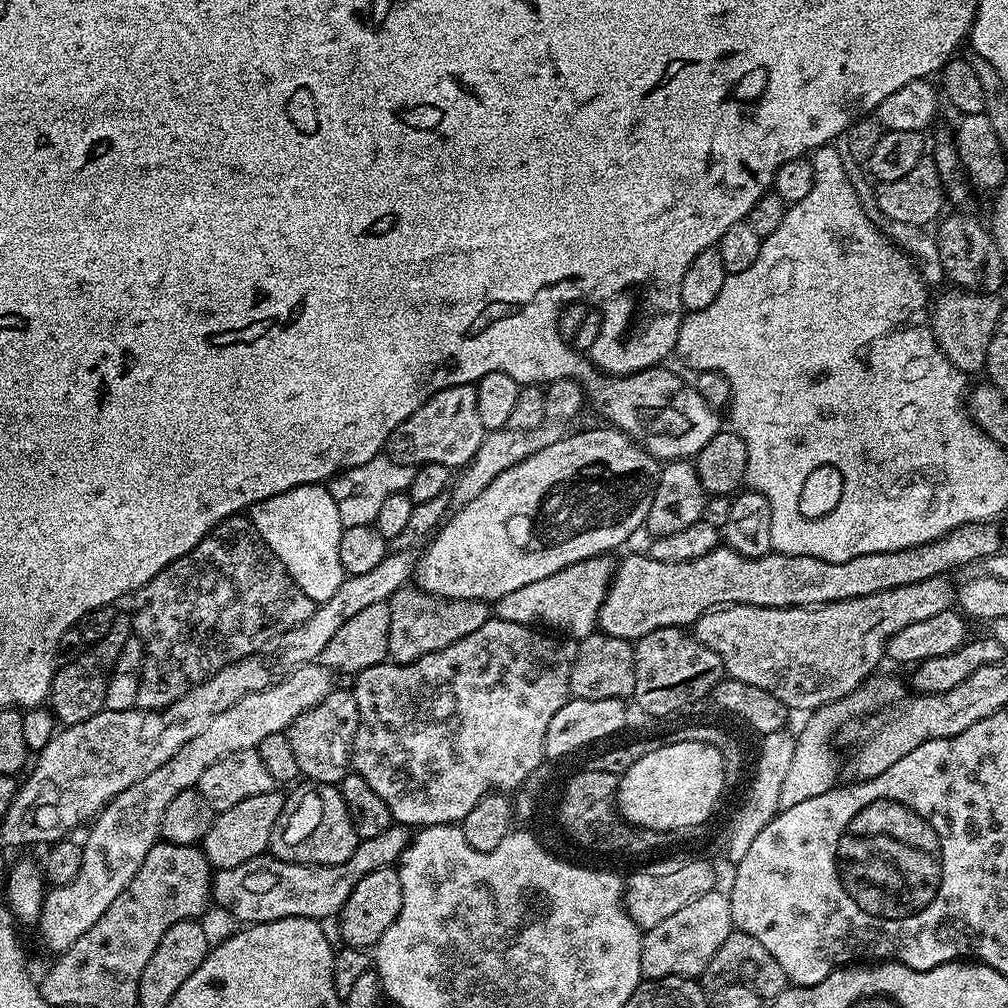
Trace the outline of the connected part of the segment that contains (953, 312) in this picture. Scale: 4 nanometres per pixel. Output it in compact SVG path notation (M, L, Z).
M951 290L935 297L930 308L930 327L936 344L940 347L940 355L956 367L959 372L984 372L986 352L990 350L990 338L994 338L994 330L998 326L998 318L1006 310L996 294L986 292L969 292L967 290Z

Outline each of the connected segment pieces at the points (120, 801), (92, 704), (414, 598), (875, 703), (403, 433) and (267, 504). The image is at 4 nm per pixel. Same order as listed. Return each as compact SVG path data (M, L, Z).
M313 662L295 668L289 676L266 690L238 698L238 702L234 702L230 710L222 710L222 714L218 714L214 722L202 730L202 734L190 738L186 746L178 749L170 762L162 762L158 770L146 774L146 778L134 782L134 786L122 790L122 794L104 805L99 816L91 821L87 829L88 837L83 837L82 870L78 870L78 878L45 891L38 929L41 942L52 954L65 952L74 946L74 942L78 942L78 938L82 938L82 934L86 934L86 930L90 930L90 926L94 926L94 922L98 922L98 918L110 910L110 902L114 902L114 898L126 890L130 878L138 874L146 854L150 854L152 847L161 839L160 827L166 806L170 806L170 802L174 802L182 790L196 788L202 774L206 774L214 762L226 758L226 754L257 749L262 738L279 732L287 733L298 714L310 710L328 696L334 687L332 680L333 673L323 663Z
M117 614L114 626L110 626L106 638L102 638L97 644L88 644L82 655L74 658L74 662L57 667L56 673L52 675L50 707L52 715L61 725L86 722L86 718L94 718L94 714L105 711L106 686L114 670L114 662L118 662L122 646L126 646L126 642L133 635L131 615Z
M415 586L399 588L387 604L390 606L388 655L397 664L409 664L426 654L446 650L446 646L466 638L466 634L474 634L490 618L489 601L447 600Z
M873 674L859 684L852 693L836 700L833 704L823 704L815 709L812 716L804 724L804 729L796 736L796 749L794 750L794 763L786 774L782 785L782 796L780 798L781 809L790 806L798 806L798 802L806 802L806 798L814 798L818 794L826 794L837 785L836 775L842 772L836 762L836 752L832 749L832 735L843 726L847 720L855 716L867 717L881 710L895 705L905 699L904 684L896 676L880 676Z
M459 384L436 392L425 404L418 406L418 410L414 410L406 422L396 427L388 439L386 452L405 466L441 464L459 470L476 457L485 435L482 421L478 419L478 394L475 387Z
M323 483L294 486L282 494L274 494L253 504L246 515L254 530L274 550L278 562L286 566L290 578L316 604L324 604L342 586L346 575L342 558L338 558L338 542L345 526L338 518L338 506Z

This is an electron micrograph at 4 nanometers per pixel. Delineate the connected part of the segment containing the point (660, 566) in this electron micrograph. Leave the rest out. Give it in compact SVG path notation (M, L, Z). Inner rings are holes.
M992 522L967 524L929 544L897 552L862 554L858 558L850 558L850 562L822 562L818 558L787 556L774 551L762 558L746 558L727 546L710 550L710 554L702 554L702 558L694 558L690 562L658 562L647 554L628 556L621 564L619 561L618 567L612 573L612 583L609 584L608 593L604 595L600 607L598 628L605 636L635 642L659 628L684 628L695 625L702 614L729 604L749 604L763 608L815 608L850 598L862 598L866 594L878 594L894 586L906 586L922 582L926 578L951 573L951 568L956 568L959 564L968 564L971 560L983 562L988 557L996 555L1002 548L1000 532L996 526Z

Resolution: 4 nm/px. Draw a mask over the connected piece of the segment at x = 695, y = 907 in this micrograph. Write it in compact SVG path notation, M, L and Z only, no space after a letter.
M714 890L694 898L684 909L670 914L670 918L647 929L640 942L640 975L644 980L661 980L667 976L696 978L714 958L718 946L734 931L730 902L723 891Z

